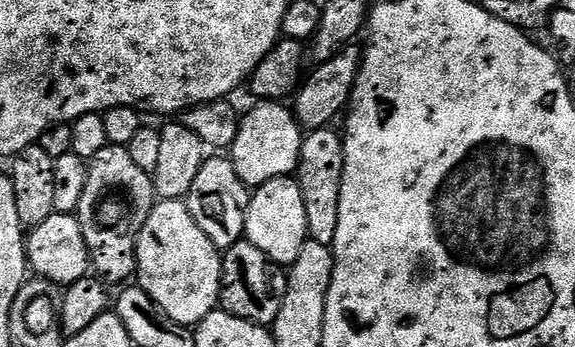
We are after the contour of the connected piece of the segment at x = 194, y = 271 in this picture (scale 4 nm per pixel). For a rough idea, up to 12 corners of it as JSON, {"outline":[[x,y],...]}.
{"outline":[[180,200],[138,235],[137,287],[197,326],[219,307],[223,253]]}

